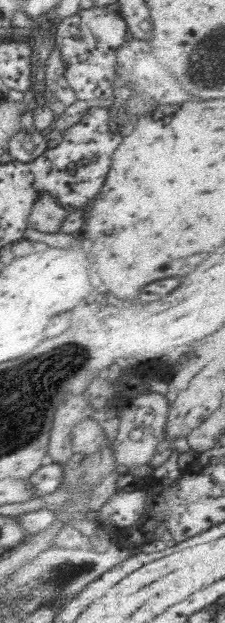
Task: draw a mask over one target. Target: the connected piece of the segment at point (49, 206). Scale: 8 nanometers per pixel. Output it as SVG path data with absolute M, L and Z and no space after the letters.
M40 191L37 199L31 206L29 214L29 229L39 230L41 233L54 233L60 231L60 224L70 213L64 208L56 197Z

